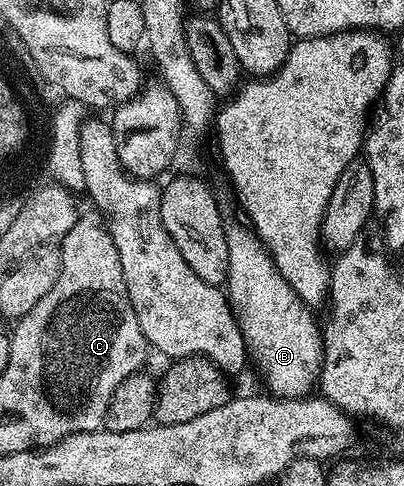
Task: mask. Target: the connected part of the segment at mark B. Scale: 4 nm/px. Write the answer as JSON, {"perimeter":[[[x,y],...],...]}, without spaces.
{"perimeter":[[[227,214],[222,221],[224,241],[228,241],[228,273],[224,290],[230,301],[230,310],[238,322],[238,328],[246,342],[248,359],[258,366],[262,379],[266,382],[265,390],[271,396],[280,399],[301,399],[315,390],[322,373],[322,331],[320,323],[314,320],[315,312],[307,307],[299,295],[284,281],[284,277],[276,269],[270,250],[263,245],[260,237],[254,232],[249,222]]]}

